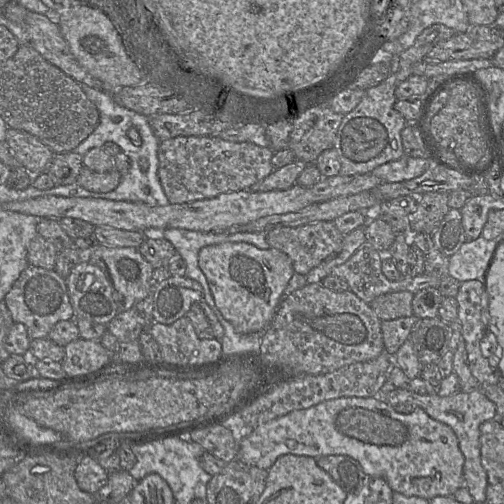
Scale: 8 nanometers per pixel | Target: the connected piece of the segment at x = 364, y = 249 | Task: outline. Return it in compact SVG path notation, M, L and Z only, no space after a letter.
M365 243L345 263L336 266L330 275L344 279L349 285L349 290L367 304L370 304L376 297L390 292L408 291L416 294L420 290L428 287L439 289L443 277L421 274L415 277L406 276L399 281L389 281L383 274L381 265L381 252L378 252L372 246Z

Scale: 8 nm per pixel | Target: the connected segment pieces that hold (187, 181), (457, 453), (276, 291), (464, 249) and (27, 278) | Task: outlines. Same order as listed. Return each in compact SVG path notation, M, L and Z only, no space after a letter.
M177 136L159 144L158 177L169 203L194 202L250 189L273 172L273 154L271 148L249 142L230 142L210 136Z
M342 397L321 402L308 409L295 410L248 431L239 440L238 458L261 469L268 470L280 456L286 454L313 458L349 456L359 462L370 478L383 478L393 492L405 496L431 500L436 496L452 496L456 490L465 486L464 456L458 439L449 426L432 419L420 407L416 407L410 414L401 414L374 397Z
M224 242L203 247L198 264L204 273L215 305L224 319L241 334L262 333L273 320L283 292L295 273L290 257L274 249L259 249L246 242Z
M479 237L465 241L459 250L449 257L447 274L459 283L479 280L495 248L496 240Z
M28 265L4 298L13 321L26 326L31 340L48 338L48 334L59 321L74 320L66 281L55 270Z

